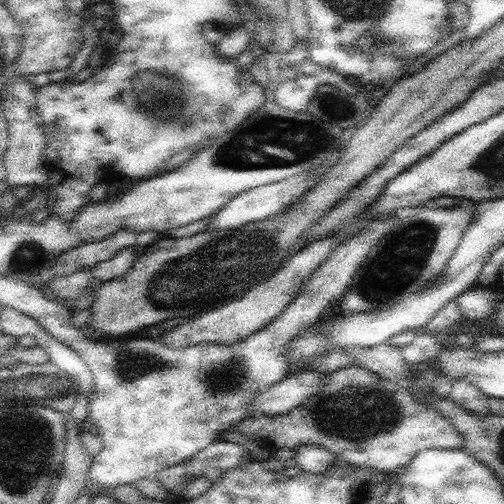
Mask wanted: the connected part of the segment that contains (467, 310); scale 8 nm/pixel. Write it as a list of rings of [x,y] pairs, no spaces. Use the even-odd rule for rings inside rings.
[[[478,283],[462,292],[462,295],[458,296],[456,301],[458,301],[464,317],[481,322],[494,316],[496,304],[498,304],[492,296],[491,288],[483,287]]]

